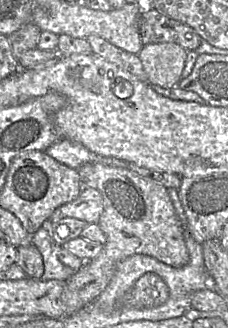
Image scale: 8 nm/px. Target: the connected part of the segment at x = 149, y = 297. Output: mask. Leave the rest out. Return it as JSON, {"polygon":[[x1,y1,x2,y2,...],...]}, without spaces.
{"polygon":[[147,272,138,278,118,305,152,308,162,305,168,296,169,289,164,280,156,273]]}

